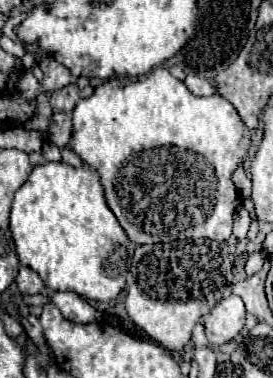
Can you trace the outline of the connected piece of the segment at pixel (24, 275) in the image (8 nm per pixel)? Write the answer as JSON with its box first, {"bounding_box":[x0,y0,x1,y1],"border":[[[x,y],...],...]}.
{"bounding_box":[17,266,45,294],"border":[[[21,266],[19,268],[19,274],[17,274],[17,288],[21,294],[39,294],[45,290],[45,284],[43,280],[39,278],[37,272],[33,272],[31,268],[27,266]]]}

